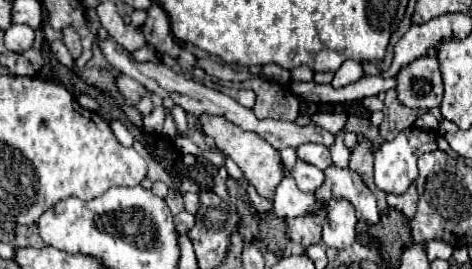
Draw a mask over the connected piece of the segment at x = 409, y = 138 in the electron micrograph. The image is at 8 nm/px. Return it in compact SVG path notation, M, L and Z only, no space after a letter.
M409 127L401 131L393 141L383 143L379 149L373 149L375 157L375 185L385 193L401 195L417 179L417 159L424 152L438 149L436 141L421 145L421 137L429 133Z

